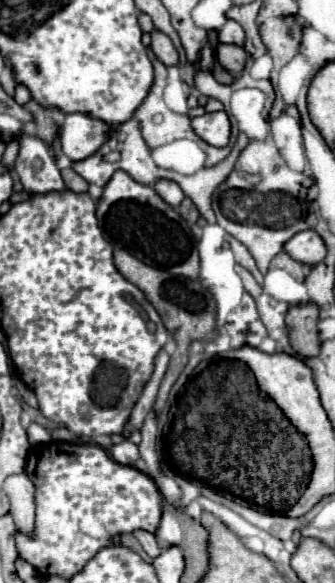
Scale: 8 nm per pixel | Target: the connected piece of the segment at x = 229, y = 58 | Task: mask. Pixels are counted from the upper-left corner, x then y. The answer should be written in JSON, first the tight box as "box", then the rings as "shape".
{"box":[216,44,246,76],"shape":[[[218,44],[216,46],[216,60],[226,68],[232,76],[240,76],[246,62],[246,52],[234,44]]]}

